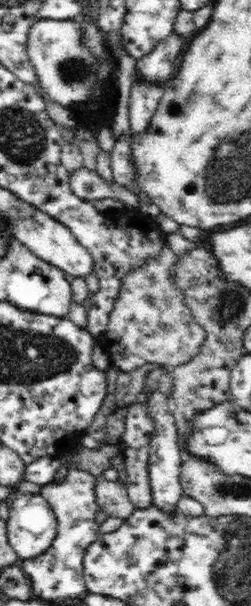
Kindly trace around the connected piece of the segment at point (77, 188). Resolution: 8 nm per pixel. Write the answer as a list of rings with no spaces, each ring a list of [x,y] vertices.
[[[82,168],[70,178],[70,188],[75,196],[87,202],[97,202],[101,198],[115,198],[130,209],[133,208],[133,212],[137,209],[137,198],[127,193],[125,188],[121,188],[117,183],[107,184],[107,181],[97,173],[87,171],[87,168]]]

